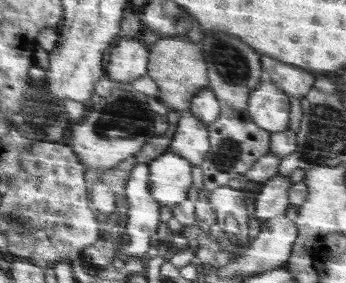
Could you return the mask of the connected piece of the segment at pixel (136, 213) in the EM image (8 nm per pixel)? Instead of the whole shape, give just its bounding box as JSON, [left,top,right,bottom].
[117,164,159,261]

